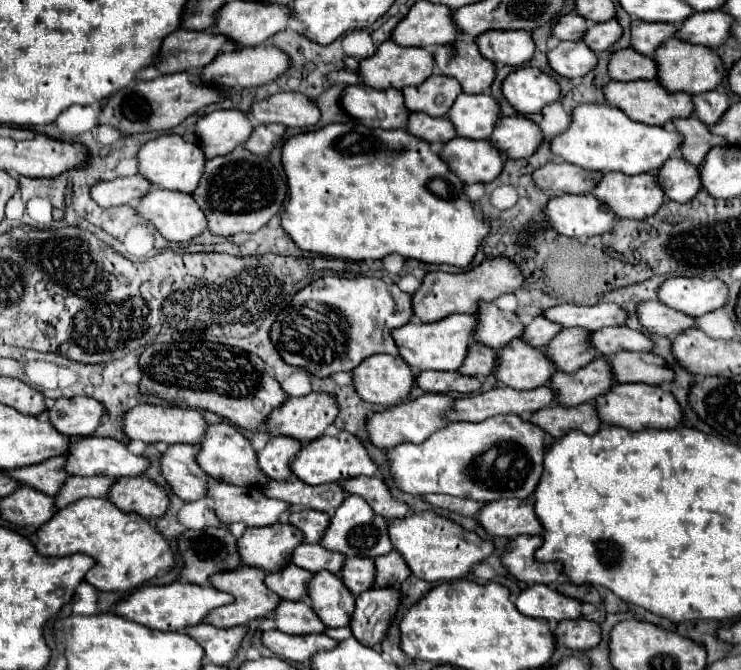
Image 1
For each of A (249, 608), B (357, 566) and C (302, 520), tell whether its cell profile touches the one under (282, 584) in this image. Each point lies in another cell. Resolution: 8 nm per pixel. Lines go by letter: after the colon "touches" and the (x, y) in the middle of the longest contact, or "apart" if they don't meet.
A: touches (269, 588)
B: apart
C: apart

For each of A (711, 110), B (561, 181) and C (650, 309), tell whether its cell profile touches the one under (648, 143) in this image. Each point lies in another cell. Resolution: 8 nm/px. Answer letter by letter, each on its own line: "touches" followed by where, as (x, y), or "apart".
A: apart
B: touches (579, 166)
C: apart

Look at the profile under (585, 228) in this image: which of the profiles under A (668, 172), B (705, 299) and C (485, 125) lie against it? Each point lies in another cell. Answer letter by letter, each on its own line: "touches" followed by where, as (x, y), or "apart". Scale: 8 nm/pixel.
A: apart
B: apart
C: apart

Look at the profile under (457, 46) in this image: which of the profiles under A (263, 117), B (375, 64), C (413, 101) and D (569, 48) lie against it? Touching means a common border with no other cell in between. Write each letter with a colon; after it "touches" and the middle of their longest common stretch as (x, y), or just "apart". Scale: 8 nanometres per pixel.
A: apart
B: touches (433, 60)
C: touches (451, 77)
D: apart

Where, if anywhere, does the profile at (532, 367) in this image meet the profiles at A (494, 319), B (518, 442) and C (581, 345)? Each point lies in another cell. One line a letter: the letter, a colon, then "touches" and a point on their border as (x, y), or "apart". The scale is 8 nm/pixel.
A: touches (508, 343)
B: apart
C: touches (550, 360)

